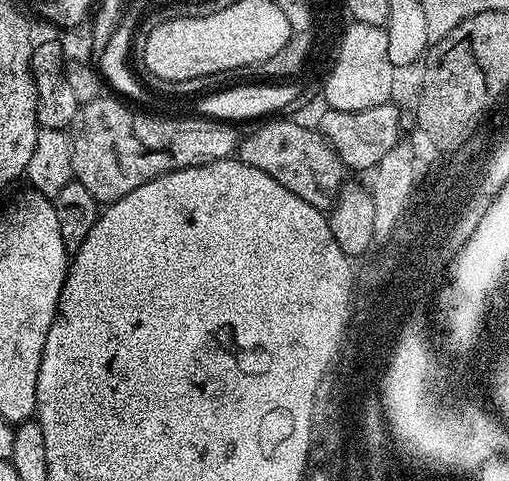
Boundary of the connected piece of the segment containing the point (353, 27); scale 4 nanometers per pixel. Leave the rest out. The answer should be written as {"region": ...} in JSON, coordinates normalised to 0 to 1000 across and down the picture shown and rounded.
{"region":[[[694,46],[680,58],[678,69],[682,77],[674,89],[678,89],[680,108],[670,114],[660,146],[644,148],[637,156],[637,218],[648,229],[705,233],[766,210],[774,202],[770,195],[776,139],[764,123],[762,69],[750,56],[713,50],[711,46]]]}

